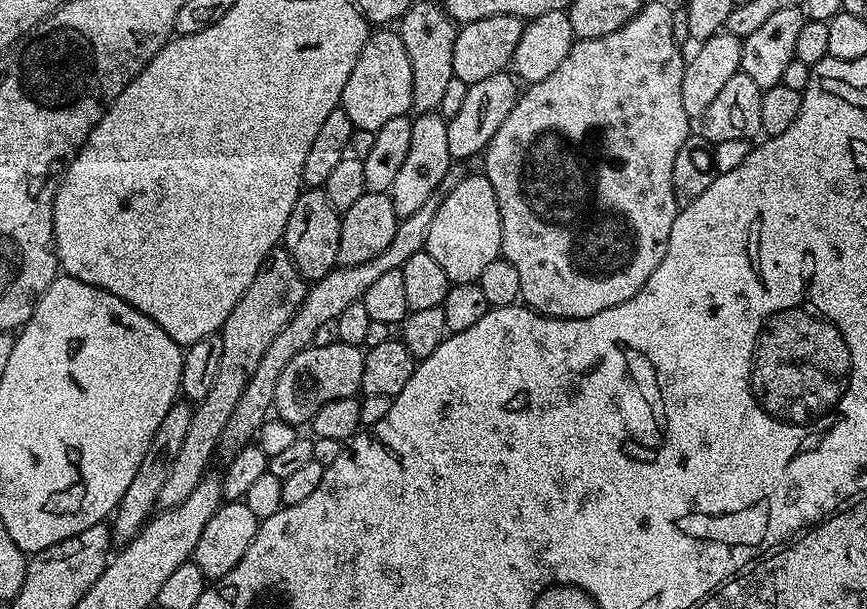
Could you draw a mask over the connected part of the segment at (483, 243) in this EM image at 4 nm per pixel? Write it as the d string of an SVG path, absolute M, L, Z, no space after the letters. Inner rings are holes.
M483 174L465 175L454 190L443 193L430 234L426 234L426 250L442 270L446 270L452 284L471 284L479 281L482 270L490 262L501 259L502 222L494 186Z

